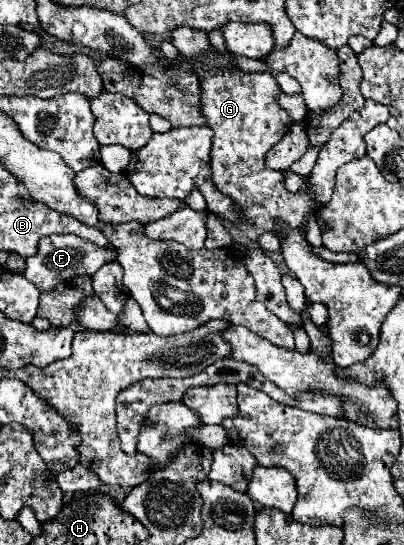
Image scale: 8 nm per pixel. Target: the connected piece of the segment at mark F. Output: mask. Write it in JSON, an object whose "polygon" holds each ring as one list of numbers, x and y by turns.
{"polygon":[[62,234,62,236,44,236,38,244,38,254,30,256,26,260,26,272,24,276,40,290,40,292,50,292,58,284,66,284,74,278,80,276,92,276,102,264,116,260,114,248,98,248,94,244,88,244,86,240,80,240,74,234]]}

